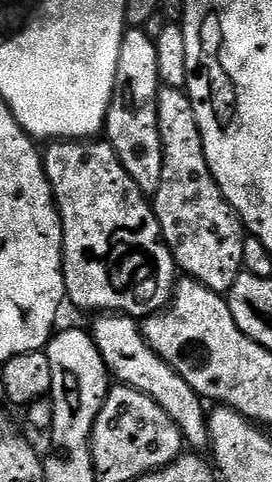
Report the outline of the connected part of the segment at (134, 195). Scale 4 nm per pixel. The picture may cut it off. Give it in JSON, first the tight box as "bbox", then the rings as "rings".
{"bbox":[43,140,179,319],"rings":[[[53,140],[48,143],[49,147],[44,147],[43,161],[45,163],[45,175],[53,189],[53,198],[57,201],[57,211],[61,214],[61,227],[63,228],[63,244],[61,245],[61,271],[65,277],[65,297],[71,303],[74,302],[81,310],[101,310],[97,312],[108,312],[111,314],[124,314],[126,318],[143,319],[149,318],[152,314],[157,314],[159,311],[165,309],[169,305],[173,297],[173,288],[177,284],[179,271],[176,262],[174,262],[171,252],[166,248],[165,243],[161,241],[161,229],[159,228],[159,220],[155,216],[150,199],[138,188],[135,180],[131,180],[131,176],[127,176],[127,172],[123,168],[123,164],[119,160],[119,156],[115,156],[115,152],[111,148],[111,144],[104,140]]]}

